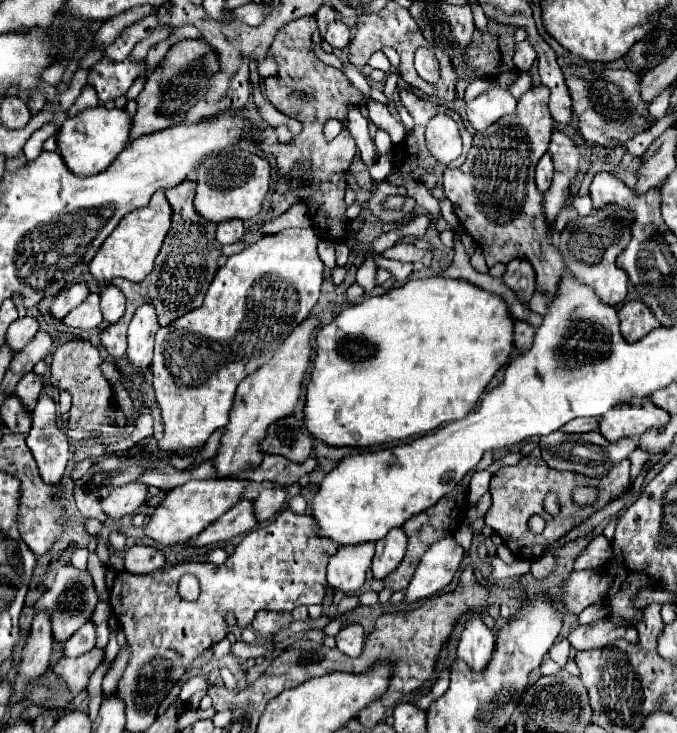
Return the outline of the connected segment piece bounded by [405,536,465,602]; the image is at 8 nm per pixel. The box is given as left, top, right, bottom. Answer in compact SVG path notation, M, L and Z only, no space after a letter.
M453 536L437 540L423 554L409 586L407 586L407 602L415 602L419 598L427 598L439 594L455 576L461 566L465 550Z

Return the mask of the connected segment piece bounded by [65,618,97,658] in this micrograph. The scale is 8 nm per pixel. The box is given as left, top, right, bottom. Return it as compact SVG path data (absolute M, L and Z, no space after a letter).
M93 618L91 620L87 620L87 624L83 624L81 628L79 628L79 632L75 632L67 642L65 642L65 656L71 656L71 658L75 658L75 656L81 656L81 654L85 654L85 652L89 652L91 648L95 648L95 622L93 622Z

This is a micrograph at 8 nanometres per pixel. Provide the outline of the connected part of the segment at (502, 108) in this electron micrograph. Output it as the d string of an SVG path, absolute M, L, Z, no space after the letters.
M493 88L467 104L467 118L477 132L487 130L495 120L515 112L517 100L501 88Z

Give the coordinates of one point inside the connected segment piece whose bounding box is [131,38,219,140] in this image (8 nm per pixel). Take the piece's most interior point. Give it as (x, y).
(182, 78)

